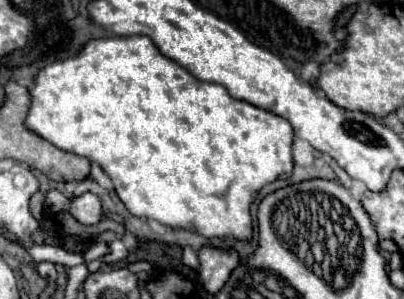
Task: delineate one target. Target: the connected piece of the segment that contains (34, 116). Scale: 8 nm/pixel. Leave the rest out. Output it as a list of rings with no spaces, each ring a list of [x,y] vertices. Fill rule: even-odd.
[[[129,35],[129,37],[103,37],[103,39],[91,39],[83,49],[63,61],[53,61],[39,69],[33,87],[29,89],[31,95],[31,107],[25,119],[25,127],[39,137],[47,139],[55,147],[87,157],[89,161],[95,161],[101,165],[101,169],[109,175],[109,179],[115,185],[117,197],[123,201],[123,205],[133,213],[135,217],[147,217],[155,219],[167,227],[187,227],[187,229],[197,229],[205,237],[237,237],[237,239],[251,239],[251,217],[249,217],[249,205],[255,199],[257,191],[275,181],[277,177],[287,177],[293,169],[293,159],[291,159],[291,143],[293,143],[293,129],[291,125],[261,107],[255,107],[247,101],[233,99],[229,91],[219,85],[219,83],[205,83],[193,77],[185,67],[177,65],[177,61],[165,57],[159,53],[159,49],[151,43],[149,37],[143,35]]]

